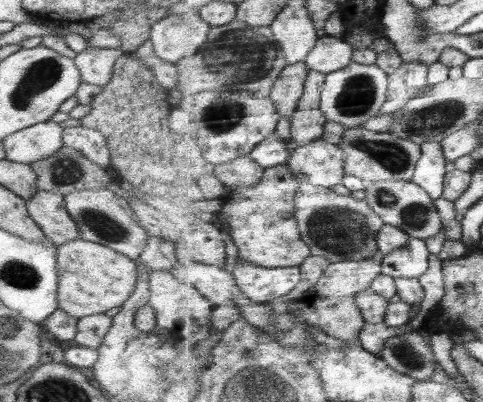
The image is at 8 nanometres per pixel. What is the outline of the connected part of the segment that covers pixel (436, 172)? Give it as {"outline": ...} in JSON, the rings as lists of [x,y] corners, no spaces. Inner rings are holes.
{"outline":[[[423,143],[423,157],[416,166],[413,182],[425,187],[437,200],[444,196],[448,173],[445,150],[442,143]]]}

